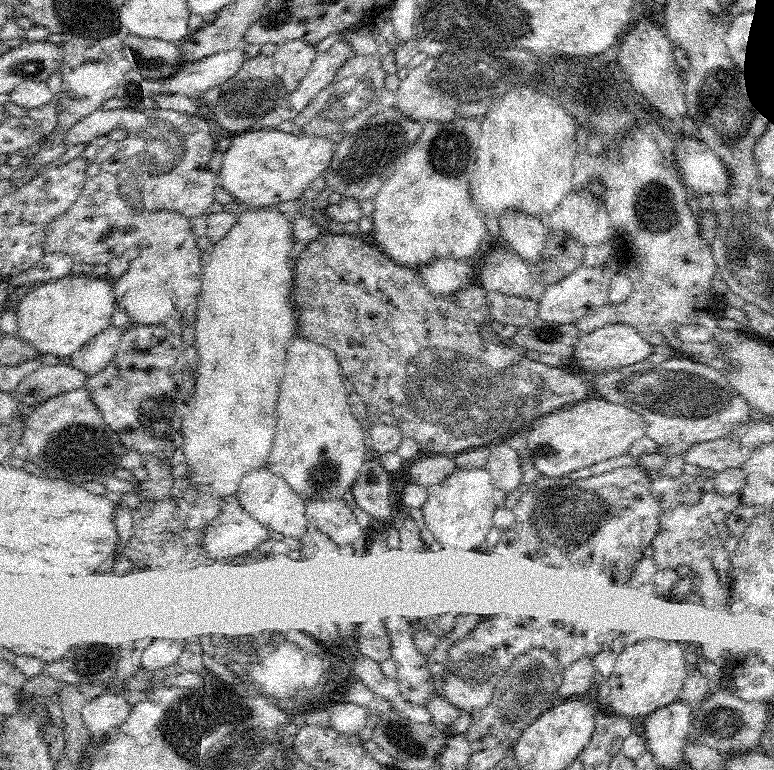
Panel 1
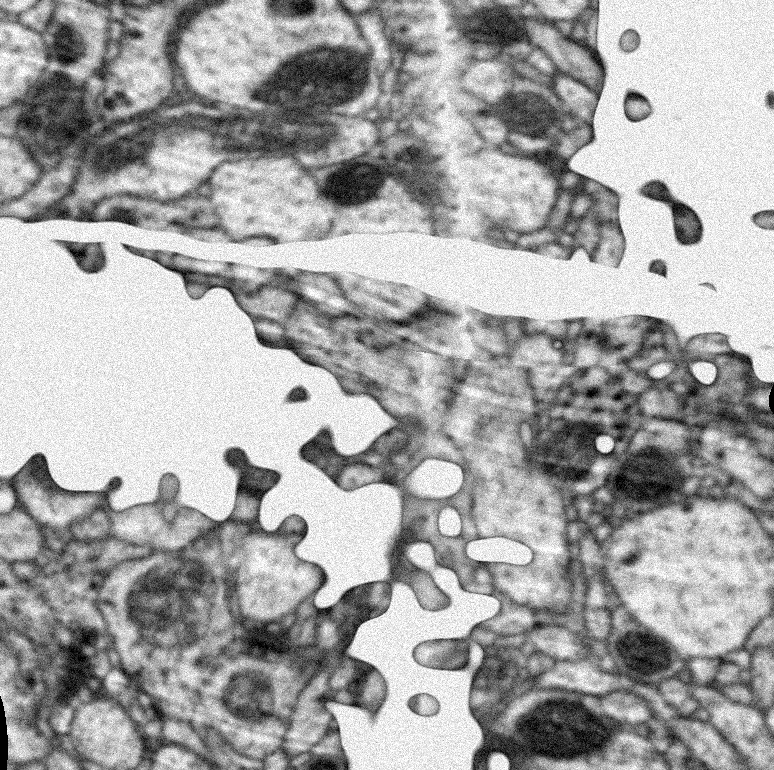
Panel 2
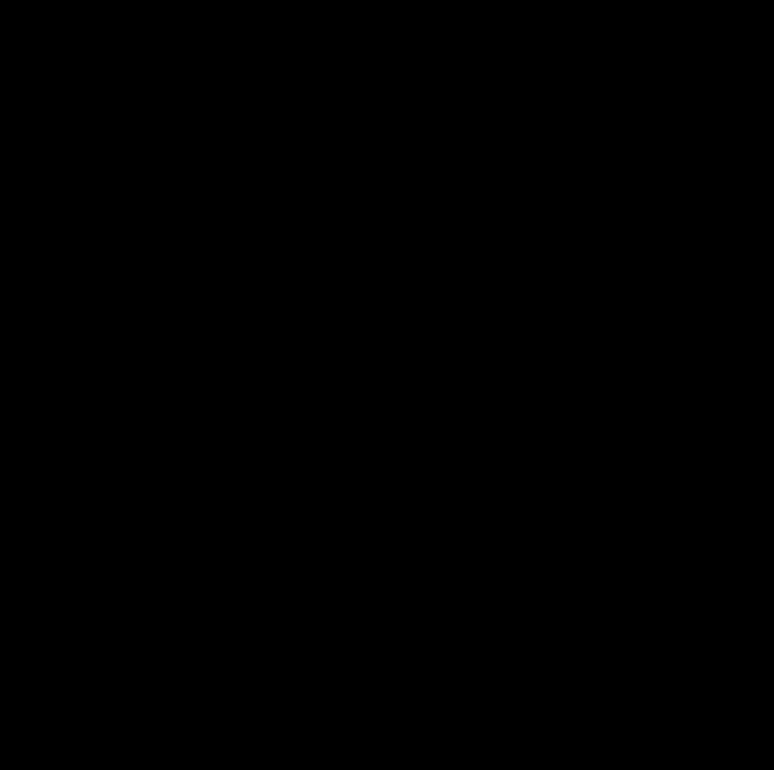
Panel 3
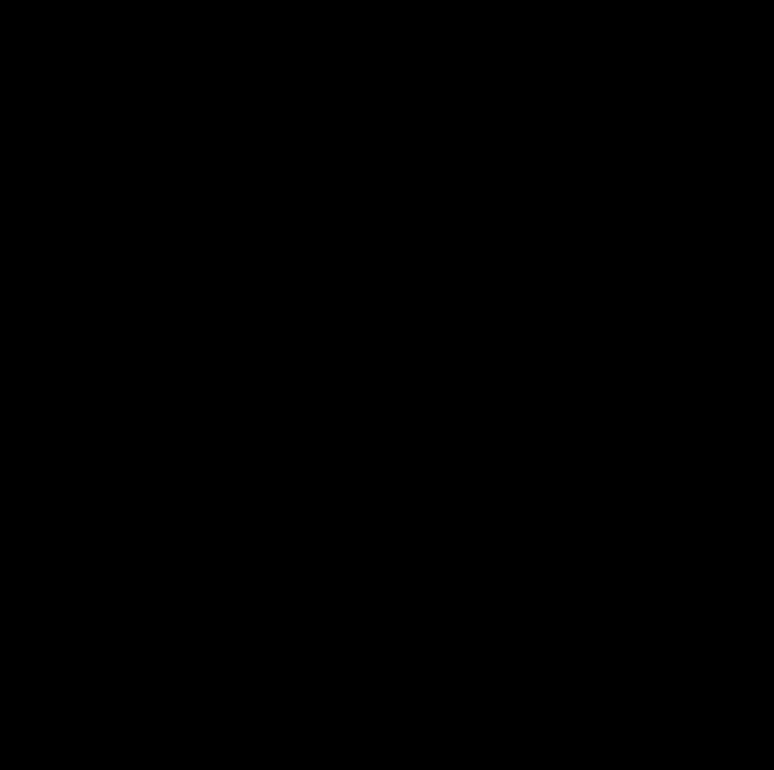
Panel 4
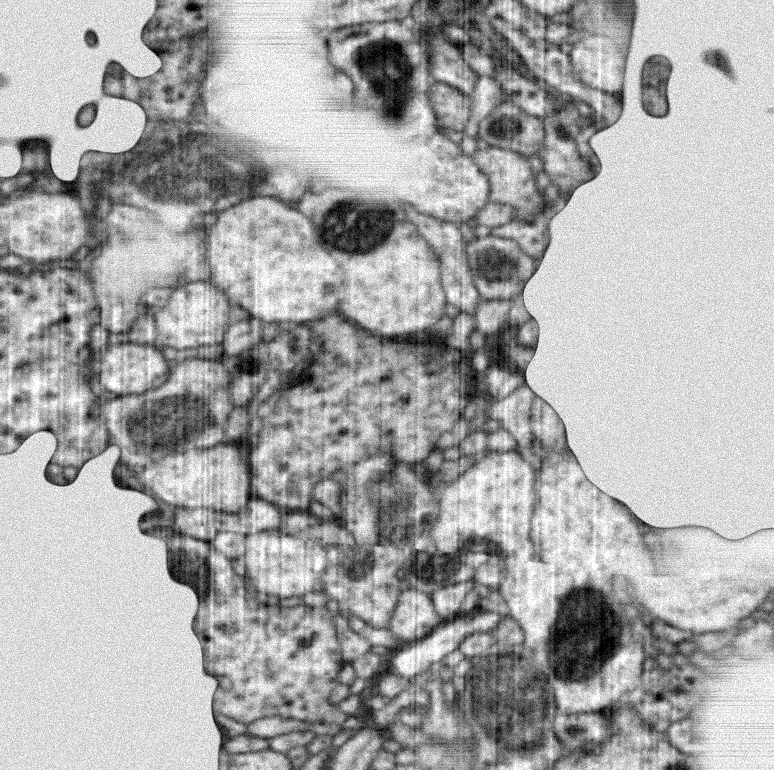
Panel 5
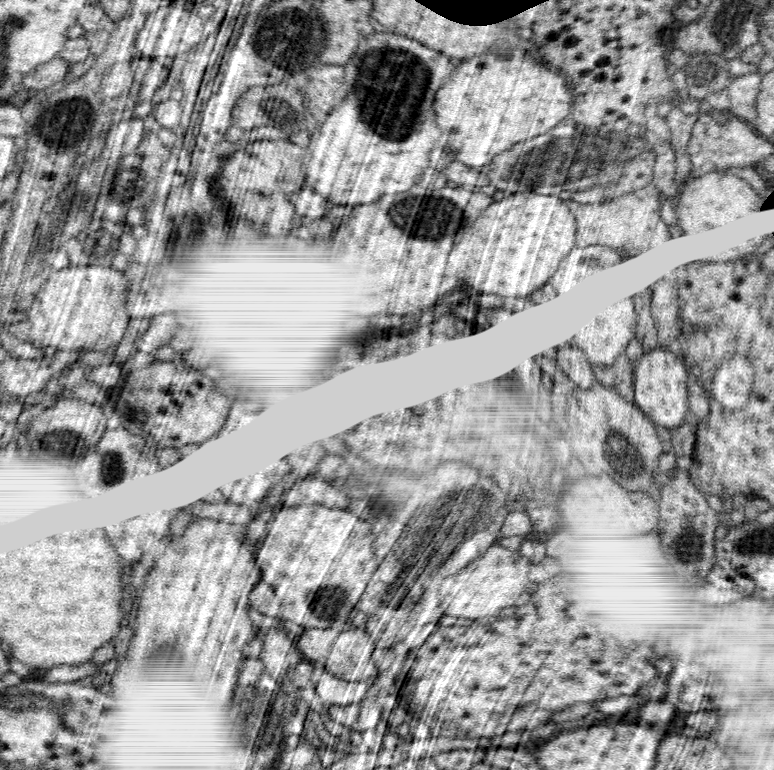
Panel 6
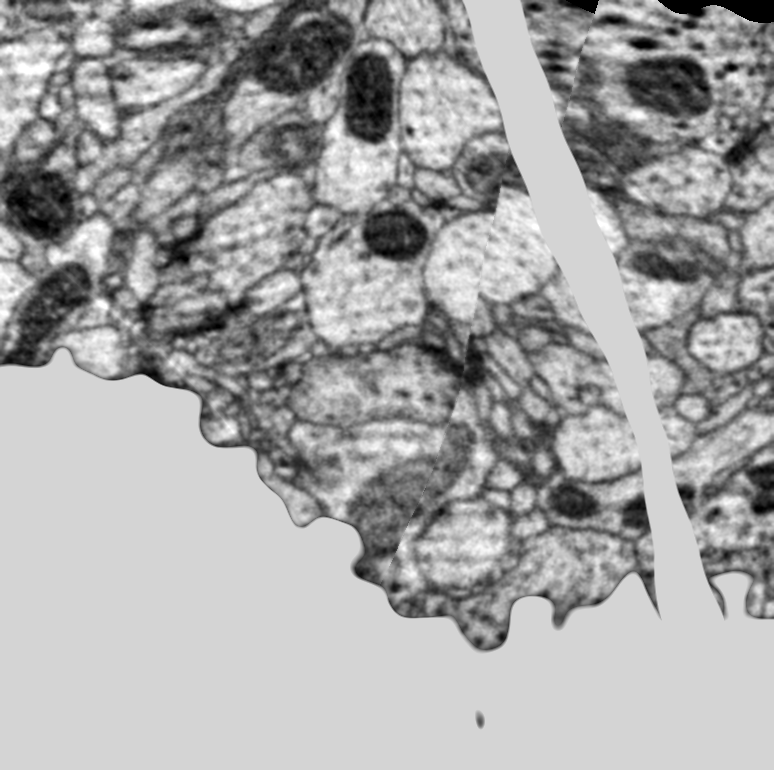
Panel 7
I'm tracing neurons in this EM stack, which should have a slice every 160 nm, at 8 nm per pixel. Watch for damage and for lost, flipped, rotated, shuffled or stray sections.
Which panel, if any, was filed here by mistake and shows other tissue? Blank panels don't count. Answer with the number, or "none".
none

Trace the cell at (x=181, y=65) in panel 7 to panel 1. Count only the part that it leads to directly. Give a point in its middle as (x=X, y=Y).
(x=162, y=13)

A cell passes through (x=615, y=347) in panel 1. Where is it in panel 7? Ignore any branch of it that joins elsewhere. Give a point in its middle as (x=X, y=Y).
(x=731, y=342)

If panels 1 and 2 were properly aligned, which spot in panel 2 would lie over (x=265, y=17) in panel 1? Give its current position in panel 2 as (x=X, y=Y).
(x=520, y=33)

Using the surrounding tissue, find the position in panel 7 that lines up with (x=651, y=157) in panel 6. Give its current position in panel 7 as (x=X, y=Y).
(x=721, y=164)

